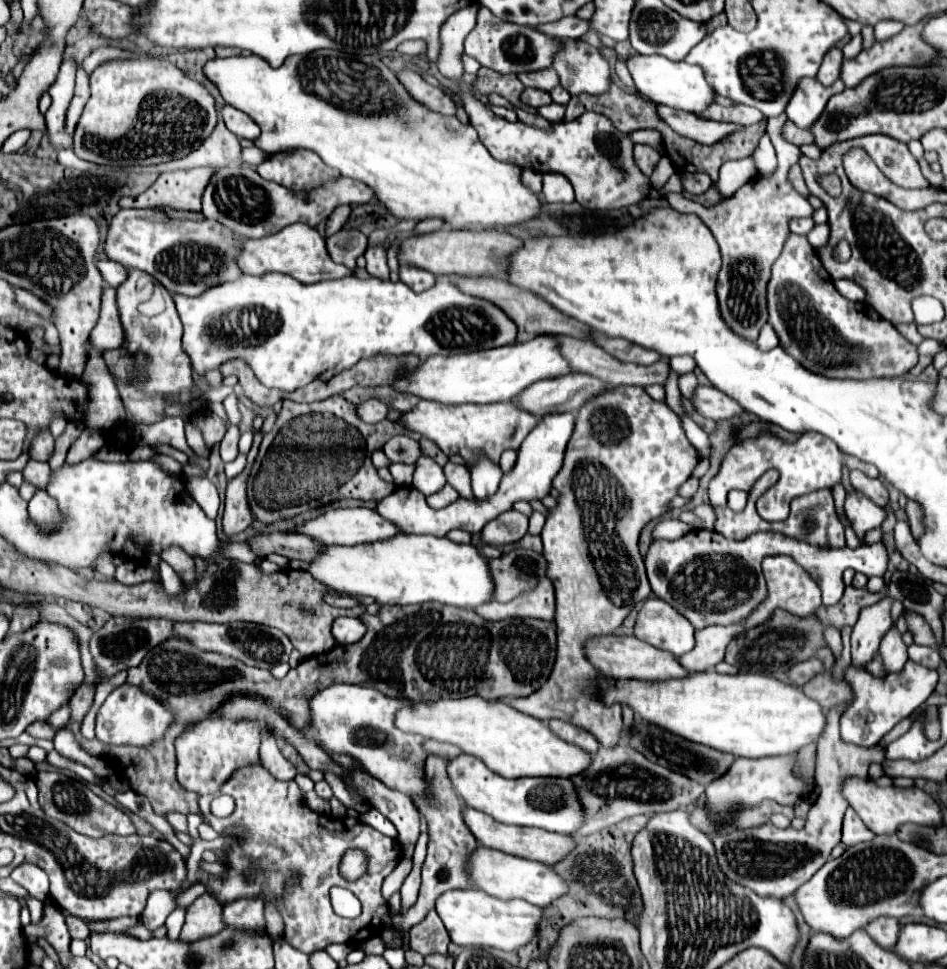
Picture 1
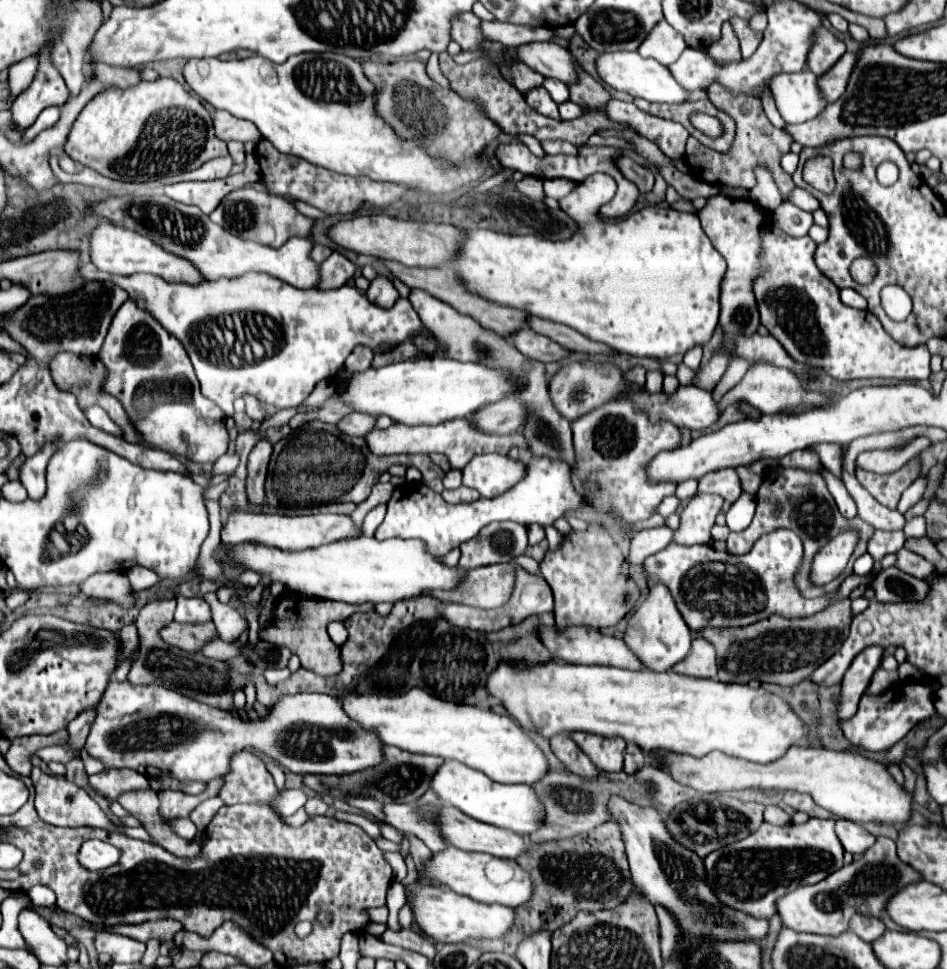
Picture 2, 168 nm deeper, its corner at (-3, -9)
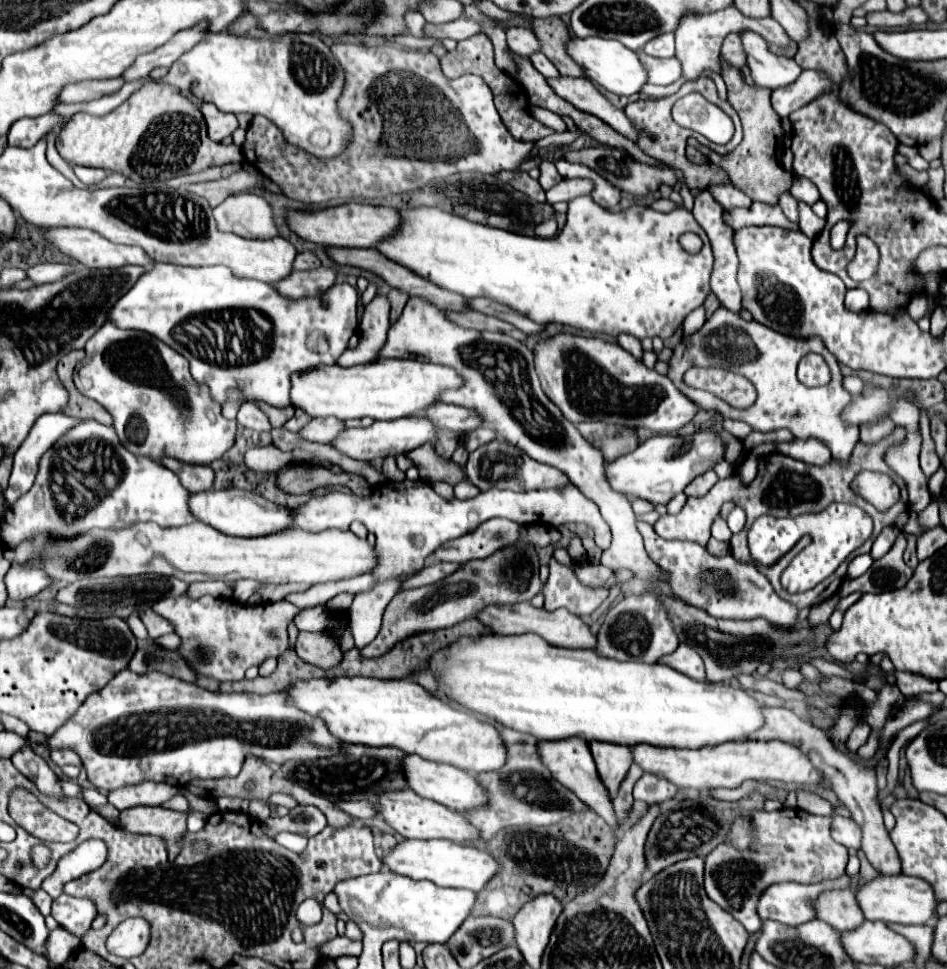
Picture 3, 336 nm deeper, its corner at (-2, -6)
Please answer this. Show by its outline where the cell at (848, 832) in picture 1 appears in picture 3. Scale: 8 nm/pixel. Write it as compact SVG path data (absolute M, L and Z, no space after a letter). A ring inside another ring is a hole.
M833 816L833 824L831 824L831 836L835 842L843 844L845 848L861 848L861 828L855 820L851 818L841 818L841 816Z

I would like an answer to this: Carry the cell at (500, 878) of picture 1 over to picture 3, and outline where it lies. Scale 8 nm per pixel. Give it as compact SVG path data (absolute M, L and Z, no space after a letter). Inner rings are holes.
M405 840L397 844L387 856L383 856L383 864L391 868L391 872L415 878L415 880L431 880L443 888L467 888L479 892L485 888L495 874L501 872L501 864L485 850L475 846L455 844L451 840Z

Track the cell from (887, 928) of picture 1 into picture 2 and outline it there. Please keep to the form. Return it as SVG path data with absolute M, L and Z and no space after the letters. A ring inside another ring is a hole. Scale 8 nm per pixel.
M854 915L850 931L854 931L866 943L872 943L886 931L886 927L880 919L872 919L872 915Z

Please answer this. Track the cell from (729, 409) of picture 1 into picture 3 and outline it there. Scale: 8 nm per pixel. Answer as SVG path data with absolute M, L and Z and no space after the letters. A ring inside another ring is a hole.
M557 334L555 338L543 340L535 348L535 368L541 380L543 392L553 400L553 404L559 406L563 416L573 424L587 422L587 420L591 422L601 420L601 422L625 424L633 428L649 428L657 432L677 432L685 424L689 424L699 412L699 406L693 400L689 400L681 390L677 390L667 376L661 376L655 370L649 370L643 362L635 360L619 344L603 342L601 338Z

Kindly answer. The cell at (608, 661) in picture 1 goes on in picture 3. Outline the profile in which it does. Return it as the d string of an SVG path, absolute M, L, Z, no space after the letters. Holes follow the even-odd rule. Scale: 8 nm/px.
M527 602L527 604L515 604L511 608L487 608L487 612L483 612L483 616L479 616L479 620L483 620L491 630L495 630L495 634L527 634L527 632L533 632L533 634L539 634L549 644L559 646L559 648L597 650L597 638L591 632L591 628L579 616L575 616L567 610L547 612L545 608L537 610Z

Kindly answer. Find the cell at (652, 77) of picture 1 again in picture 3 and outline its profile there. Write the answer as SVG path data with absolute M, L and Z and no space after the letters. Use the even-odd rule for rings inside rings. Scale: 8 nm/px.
M599 36L595 38L573 38L571 40L571 56L575 56L575 62L583 68L585 76L603 86L605 90L619 94L619 96L633 96L639 94L641 88L647 84L647 70L645 64L639 60L637 52L625 48L623 44L615 40L603 40Z

